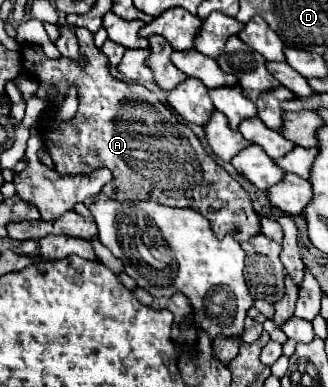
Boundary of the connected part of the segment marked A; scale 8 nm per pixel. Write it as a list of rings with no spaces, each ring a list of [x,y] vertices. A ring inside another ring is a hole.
[[[76,28],[76,38],[78,38],[80,54],[84,56],[84,66],[80,66],[76,60],[64,58],[64,56],[50,60],[40,46],[28,46],[28,48],[22,46],[22,56],[24,56],[24,66],[28,68],[28,78],[38,82],[36,96],[40,100],[44,100],[44,104],[46,104],[46,110],[42,112],[40,136],[42,136],[44,148],[48,150],[48,154],[54,160],[54,168],[60,174],[90,174],[96,168],[108,168],[108,170],[112,170],[116,180],[122,178],[122,186],[128,184],[130,200],[134,200],[134,198],[156,200],[156,202],[168,204],[168,206],[180,206],[180,208],[190,206],[194,210],[200,210],[200,214],[204,214],[210,220],[212,230],[218,238],[224,238],[226,234],[230,234],[230,236],[234,236],[234,240],[244,242],[244,240],[250,240],[254,234],[258,234],[260,218],[254,212],[246,190],[222,166],[218,166],[210,158],[210,154],[198,140],[198,136],[188,126],[178,122],[176,114],[168,106],[164,106],[156,98],[156,94],[152,94],[146,86],[142,86],[142,84],[130,86],[122,80],[112,78],[112,74],[108,70],[108,58],[102,54],[102,50],[98,50],[94,46],[92,32],[88,32],[86,28]],[[72,86],[78,90],[78,112],[74,118],[58,124],[60,106],[66,100],[68,90]],[[50,88],[56,90],[56,96],[48,94]]]

